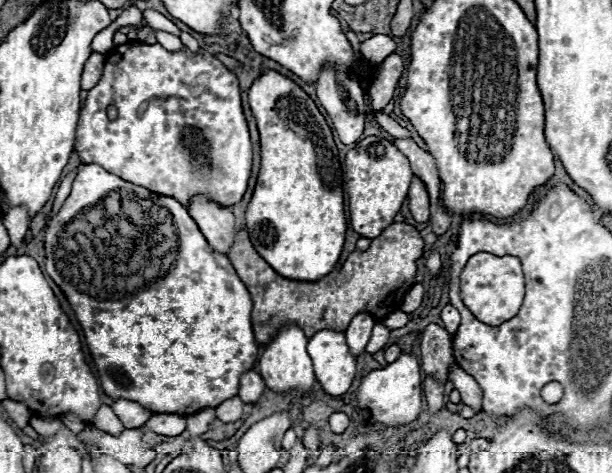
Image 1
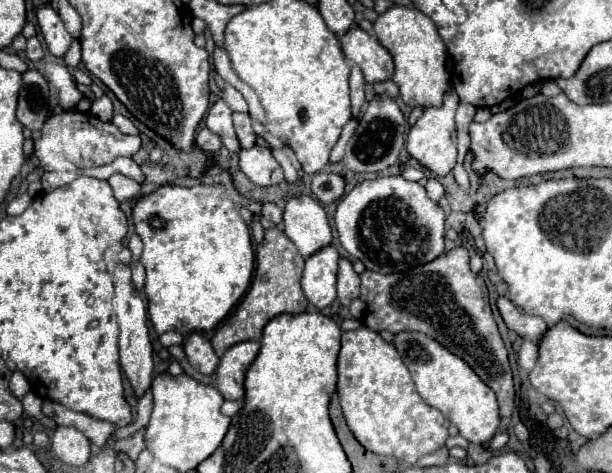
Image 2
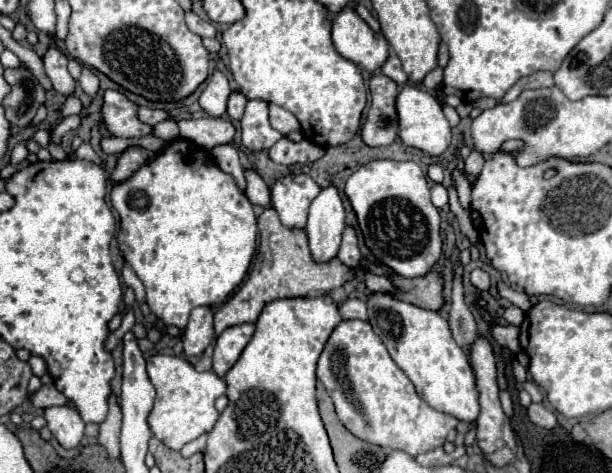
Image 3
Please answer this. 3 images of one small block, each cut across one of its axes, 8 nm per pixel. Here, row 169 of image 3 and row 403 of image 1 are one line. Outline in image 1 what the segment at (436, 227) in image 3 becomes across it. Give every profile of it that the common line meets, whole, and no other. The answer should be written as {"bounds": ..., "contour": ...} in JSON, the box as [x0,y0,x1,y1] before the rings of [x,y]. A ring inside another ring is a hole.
{"bounds":[358,352,422,426],"contour":[[[402,352],[400,358],[382,370],[372,370],[362,378],[358,388],[358,406],[370,410],[370,421],[384,426],[402,426],[418,418],[422,406],[422,374],[412,352]]]}

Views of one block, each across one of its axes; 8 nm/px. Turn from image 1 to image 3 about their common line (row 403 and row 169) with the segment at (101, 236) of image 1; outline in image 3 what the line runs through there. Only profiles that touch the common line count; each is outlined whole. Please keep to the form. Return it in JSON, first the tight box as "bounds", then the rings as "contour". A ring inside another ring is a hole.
{"bounds":[110,138,258,328],"contour":[[[180,138],[172,140],[130,178],[116,182],[110,192],[110,202],[120,216],[120,252],[146,286],[146,302],[150,310],[164,324],[184,328],[192,308],[222,304],[244,280],[256,250],[258,228],[252,204],[246,192],[236,184],[234,176],[224,172],[210,152],[206,152],[206,156],[196,156],[194,150],[186,148],[182,156],[178,144],[182,144]]]}

